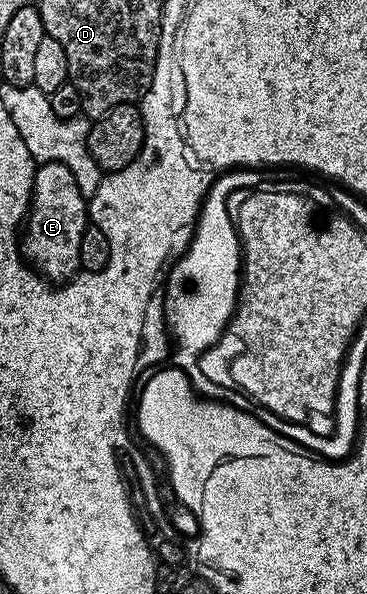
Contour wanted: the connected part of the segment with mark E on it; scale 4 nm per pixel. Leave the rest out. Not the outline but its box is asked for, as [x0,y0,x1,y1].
[21,163,89,284]

